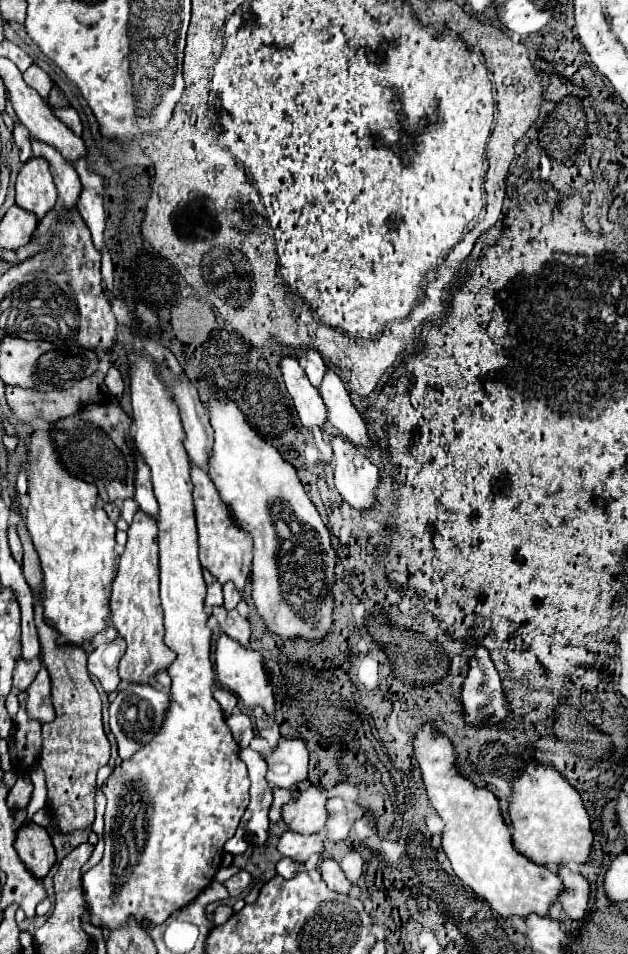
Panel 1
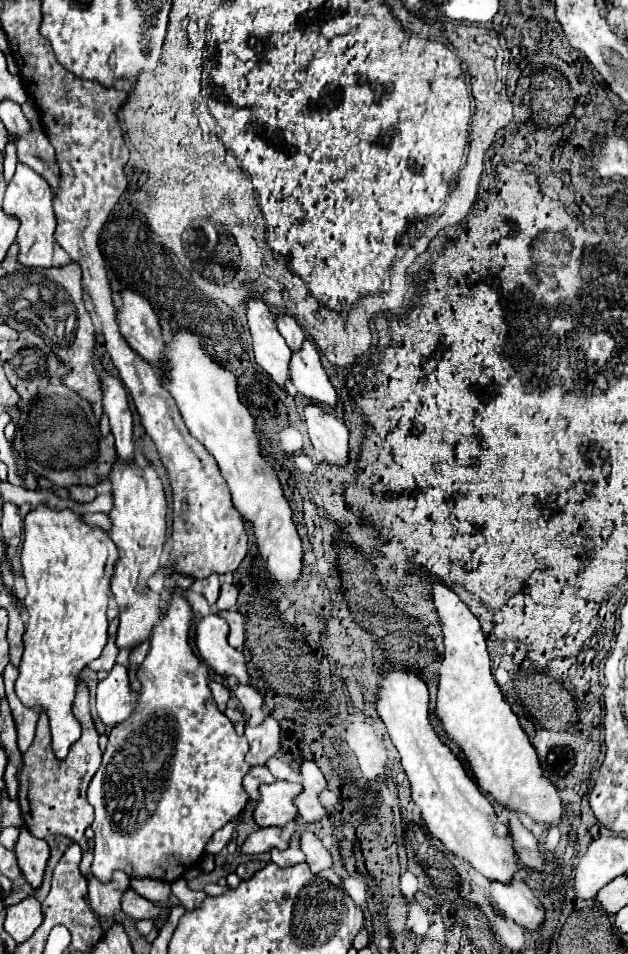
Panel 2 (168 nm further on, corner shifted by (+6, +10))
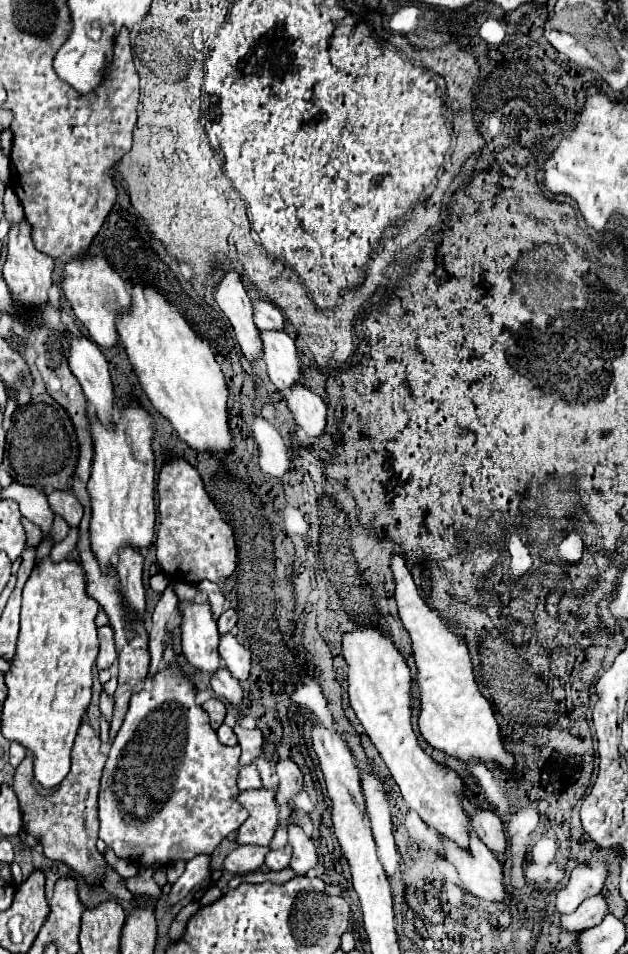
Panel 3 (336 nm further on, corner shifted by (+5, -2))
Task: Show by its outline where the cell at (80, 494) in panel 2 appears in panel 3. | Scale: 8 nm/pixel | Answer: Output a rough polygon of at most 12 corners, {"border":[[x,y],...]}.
{"border":[[71,491],[49,493],[51,511],[79,525],[83,507]]}

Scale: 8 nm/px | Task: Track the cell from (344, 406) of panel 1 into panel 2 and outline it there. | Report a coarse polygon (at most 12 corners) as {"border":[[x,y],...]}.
{"border":[[308,339],[292,351],[290,381],[316,403],[336,391]]}

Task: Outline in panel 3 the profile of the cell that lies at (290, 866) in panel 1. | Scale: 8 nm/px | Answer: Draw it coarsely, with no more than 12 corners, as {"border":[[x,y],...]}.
{"border":[[291,847],[285,851],[271,849],[265,865],[271,871],[289,867]]}

